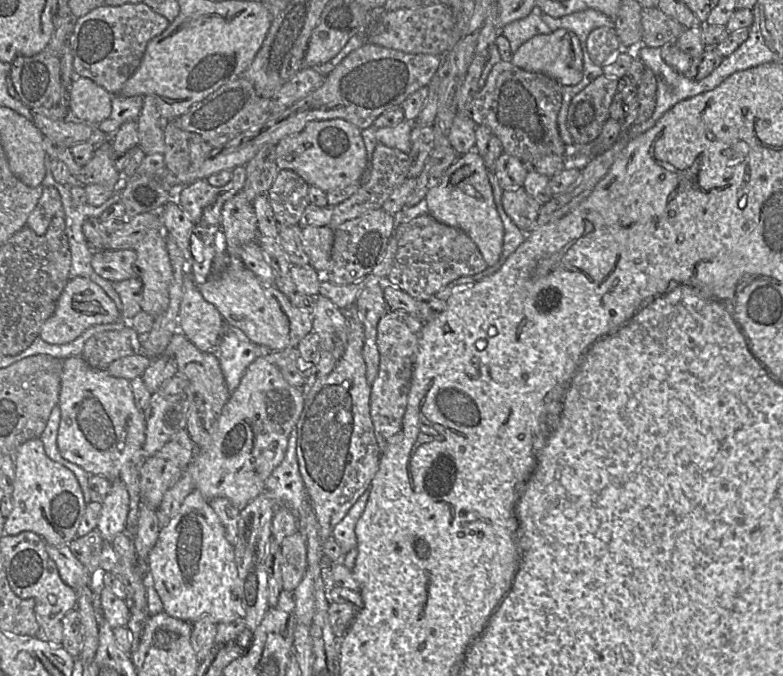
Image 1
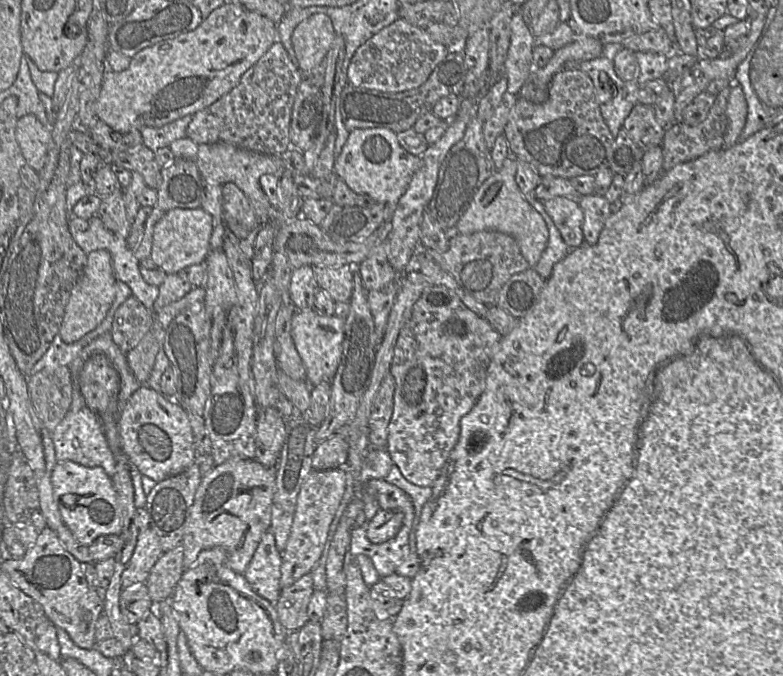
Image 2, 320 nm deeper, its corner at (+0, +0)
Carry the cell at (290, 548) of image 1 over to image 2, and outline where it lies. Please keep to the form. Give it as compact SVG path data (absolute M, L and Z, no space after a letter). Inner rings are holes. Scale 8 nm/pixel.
M311 573L282 590L274 606L280 623L288 633L300 630L308 622L307 610L313 592Z

